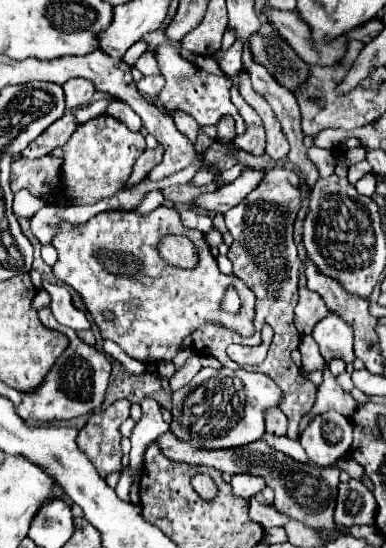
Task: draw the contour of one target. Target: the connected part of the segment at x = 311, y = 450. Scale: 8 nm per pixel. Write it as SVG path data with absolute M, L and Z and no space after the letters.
M337 412L313 416L313 420L307 424L299 438L309 460L319 466L329 466L337 462L349 450L351 440L353 424L349 418Z

